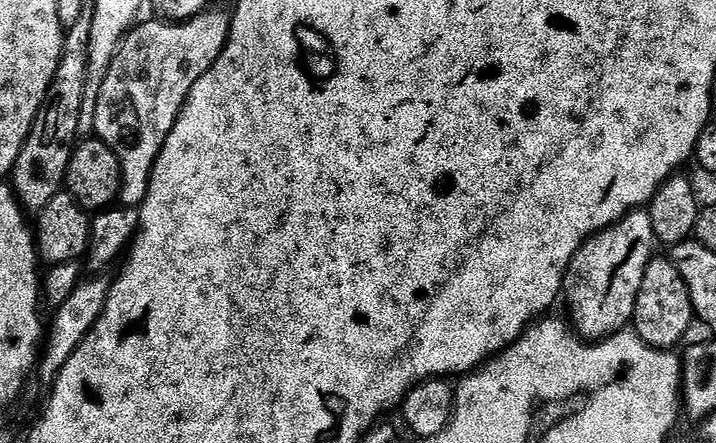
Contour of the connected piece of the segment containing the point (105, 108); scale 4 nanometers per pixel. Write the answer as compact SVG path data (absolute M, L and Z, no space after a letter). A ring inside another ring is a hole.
M219 6L207 8L194 18L173 22L163 18L145 19L137 23L132 31L124 37L120 49L116 51L114 62L110 62L110 70L98 90L98 110L95 111L95 139L101 140L114 154L120 163L120 194L118 203L103 209L91 217L92 243L86 253L86 260L92 263L92 272L103 273L107 264L121 259L122 253L131 245L140 226L140 205L148 196L154 162L158 162L158 154L166 142L168 135L174 130L176 119L184 103L188 101L190 90L194 90L194 82L206 74L214 66L214 62L222 54L224 44L228 41L228 31L232 29L232 17Z

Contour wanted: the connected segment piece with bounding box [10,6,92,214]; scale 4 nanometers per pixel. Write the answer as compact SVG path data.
M84 7L82 16L74 26L67 29L64 34L64 53L62 62L58 62L58 74L54 74L54 82L48 91L48 97L40 107L38 118L22 146L22 154L18 154L18 162L10 173L10 187L16 193L16 199L20 201L25 213L38 214L65 187L68 179L68 167L72 161L72 153L75 152L78 143L78 116L81 113L82 98L86 94L86 82L88 81L88 51L90 50L90 26L92 25L92 9Z

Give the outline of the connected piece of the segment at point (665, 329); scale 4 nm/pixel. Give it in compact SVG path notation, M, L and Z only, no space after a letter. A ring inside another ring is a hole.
M653 255L646 266L646 274L642 274L642 290L638 290L632 324L634 331L647 344L665 350L675 349L675 344L687 334L688 327L694 324L694 313L686 282L682 282L682 274L678 274L674 262L667 255Z

